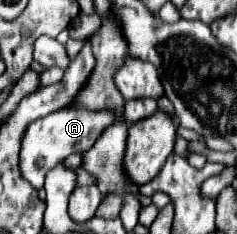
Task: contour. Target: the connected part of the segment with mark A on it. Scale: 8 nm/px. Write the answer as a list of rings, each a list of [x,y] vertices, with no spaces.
[[[63,108],[31,122],[21,140],[19,170],[23,178],[27,178],[33,188],[39,190],[45,182],[45,174],[55,168],[55,164],[61,164],[69,154],[85,152],[91,148],[91,144],[99,138],[99,132],[109,124],[113,124],[111,112],[91,112],[87,108]]]

